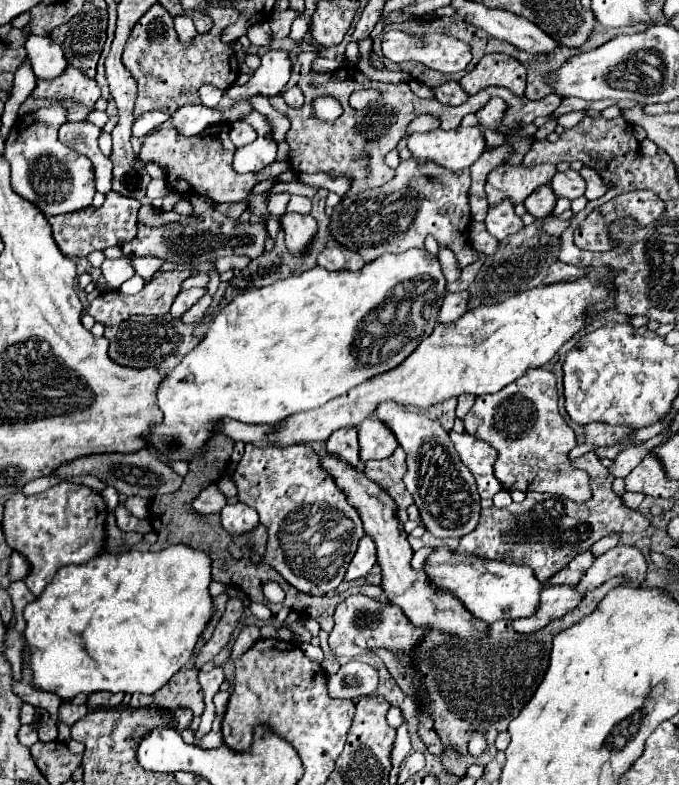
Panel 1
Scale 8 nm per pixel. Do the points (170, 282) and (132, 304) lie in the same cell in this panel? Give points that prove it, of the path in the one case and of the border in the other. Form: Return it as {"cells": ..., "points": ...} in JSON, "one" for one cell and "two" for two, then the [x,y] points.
{"cells":"one","points":[[149,297]]}

